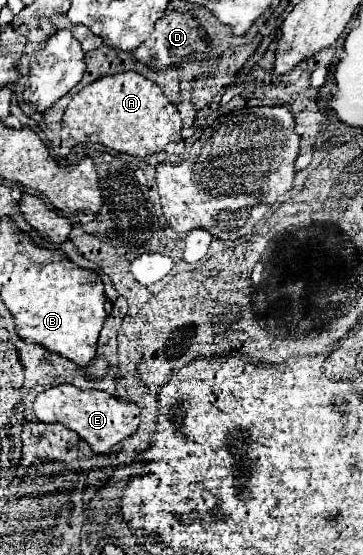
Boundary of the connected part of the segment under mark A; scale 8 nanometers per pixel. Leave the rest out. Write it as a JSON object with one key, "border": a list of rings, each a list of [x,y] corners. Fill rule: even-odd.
{"border":[[[135,71],[101,77],[77,93],[63,115],[61,139],[63,157],[67,157],[73,147],[81,143],[101,143],[117,153],[135,157],[145,157],[159,151],[173,155],[185,153],[181,137],[181,115],[177,107],[167,101],[167,97],[153,81]]]}

